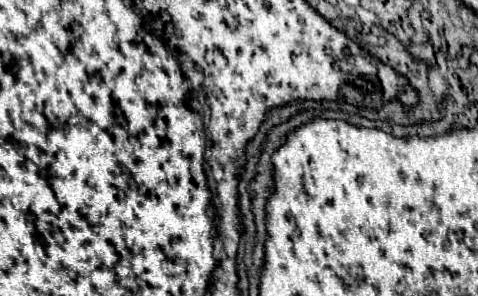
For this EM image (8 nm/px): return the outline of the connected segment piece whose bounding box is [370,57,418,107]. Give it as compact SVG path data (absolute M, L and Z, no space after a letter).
M372 57L370 59L371 63L377 67L377 76L382 83L384 101L400 99L406 107L412 107L418 101L418 95L414 89L408 87L408 81L402 75L398 75L396 71L392 71L392 67L388 67Z

